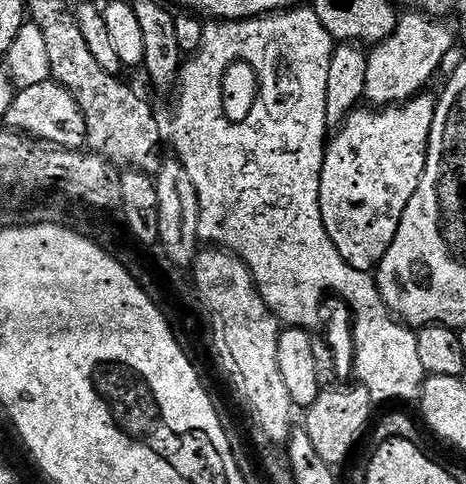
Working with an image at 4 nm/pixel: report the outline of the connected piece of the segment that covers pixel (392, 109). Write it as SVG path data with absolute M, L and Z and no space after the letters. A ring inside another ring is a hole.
M422 93L405 103L369 109L373 111L358 109L345 118L345 123L334 134L337 136L328 140L319 185L319 205L323 225L347 265L366 273L376 272L387 249L391 249L403 213L411 197L415 197L415 189L419 189L419 181L425 172L436 108L437 99Z

